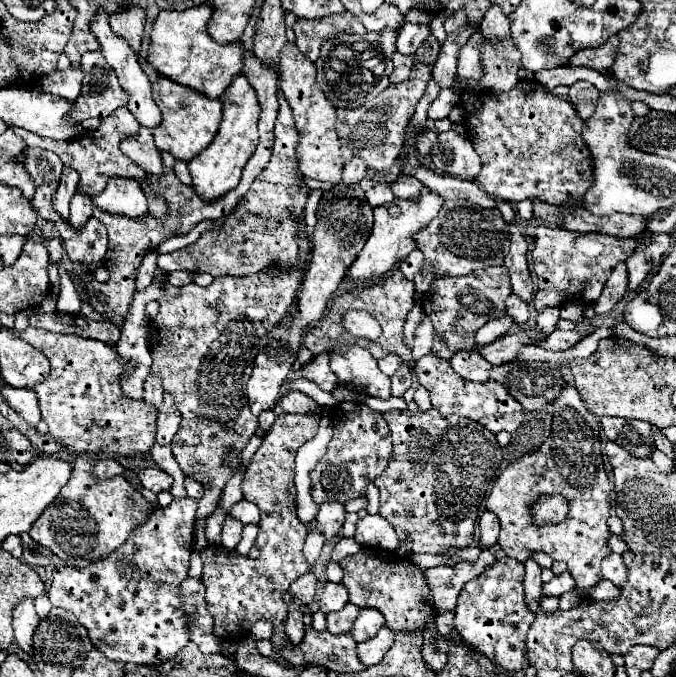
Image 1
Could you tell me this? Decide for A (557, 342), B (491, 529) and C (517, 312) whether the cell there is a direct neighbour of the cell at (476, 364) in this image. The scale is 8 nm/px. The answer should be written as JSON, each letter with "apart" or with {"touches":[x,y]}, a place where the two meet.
{"A":"apart","B":"apart","C":"apart"}

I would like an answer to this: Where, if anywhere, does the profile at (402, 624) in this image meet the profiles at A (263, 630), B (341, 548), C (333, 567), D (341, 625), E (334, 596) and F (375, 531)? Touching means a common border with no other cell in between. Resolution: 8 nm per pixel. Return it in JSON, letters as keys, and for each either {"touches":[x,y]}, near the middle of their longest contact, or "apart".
{"A":"apart","B":{"touches":[350,555]},"C":{"touches":[341,570]},"D":{"touches":[354,604]},"E":{"touches":[346,589]},"F":{"touches":[378,548]}}

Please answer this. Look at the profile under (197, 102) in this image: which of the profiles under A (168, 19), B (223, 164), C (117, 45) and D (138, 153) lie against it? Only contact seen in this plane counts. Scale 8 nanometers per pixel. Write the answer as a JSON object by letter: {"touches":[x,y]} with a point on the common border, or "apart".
{"A":{"touches":[188,88]},"B":{"touches":[214,135]},"C":{"touches":[156,106]},"D":{"touches":[154,141]}}

